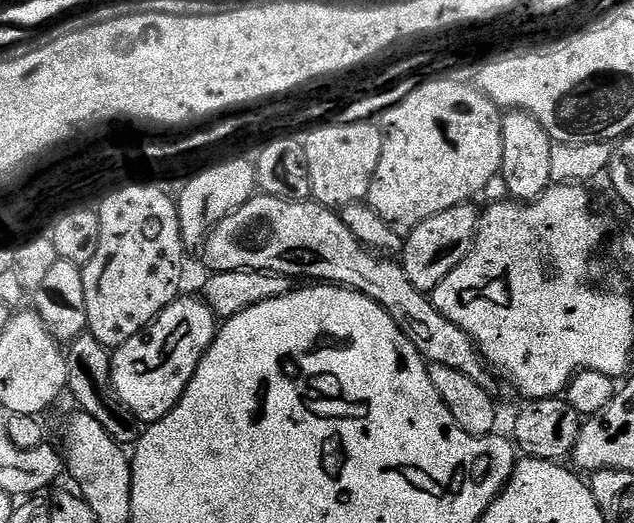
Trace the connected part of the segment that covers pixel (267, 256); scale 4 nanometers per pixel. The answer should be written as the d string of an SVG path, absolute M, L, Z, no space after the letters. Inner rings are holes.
M257 193L247 199L237 211L231 211L225 219L221 219L211 231L208 232L202 243L204 263L209 272L217 271L267 271L274 275L309 275L309 280L323 281L341 287L350 287L353 291L361 291L363 295L370 296L373 301L380 303L390 313L390 317L402 329L402 333L418 349L429 364L450 365L450 369L458 369L468 377L479 383L487 380L490 367L476 350L475 343L454 321L442 314L432 304L431 298L425 292L419 291L409 281L399 262L388 257L377 257L369 248L346 229L339 214L331 207L323 207L315 201L301 201L289 199L278 195L265 195Z

